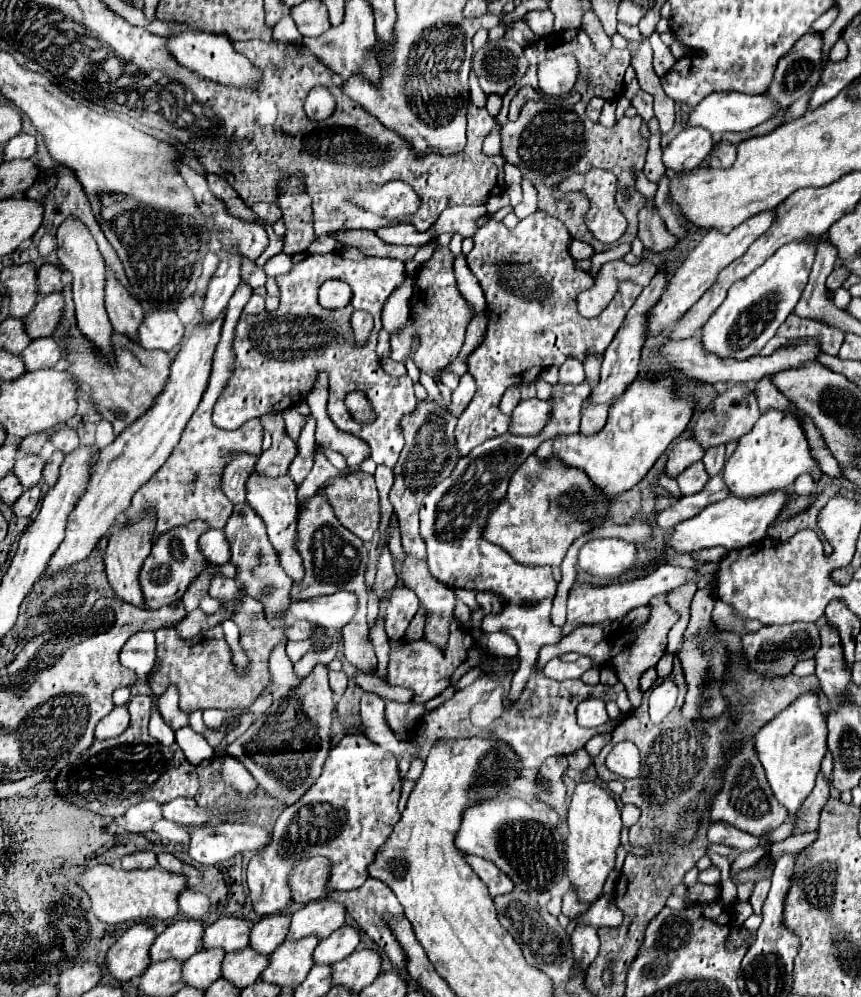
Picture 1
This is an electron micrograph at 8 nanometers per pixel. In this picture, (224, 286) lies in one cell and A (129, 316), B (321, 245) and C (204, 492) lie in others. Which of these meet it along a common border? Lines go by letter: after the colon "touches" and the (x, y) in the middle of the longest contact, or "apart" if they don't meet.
A: apart
B: apart
C: touches (230, 298)

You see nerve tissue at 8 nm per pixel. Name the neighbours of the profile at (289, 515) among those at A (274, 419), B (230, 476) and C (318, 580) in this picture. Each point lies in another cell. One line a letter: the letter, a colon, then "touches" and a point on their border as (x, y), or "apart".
A: touches (268, 478)
B: touches (245, 486)
C: touches (298, 548)

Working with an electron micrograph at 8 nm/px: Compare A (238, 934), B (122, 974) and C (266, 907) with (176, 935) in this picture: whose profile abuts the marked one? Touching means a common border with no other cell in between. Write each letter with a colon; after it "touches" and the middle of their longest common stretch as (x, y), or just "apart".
A: touches (200, 938)
B: touches (149, 948)
C: apart

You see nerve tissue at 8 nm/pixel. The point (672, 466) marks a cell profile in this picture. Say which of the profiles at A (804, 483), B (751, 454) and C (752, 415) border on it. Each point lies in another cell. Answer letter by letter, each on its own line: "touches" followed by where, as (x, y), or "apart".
A: apart
B: apart
C: touches (699, 443)

